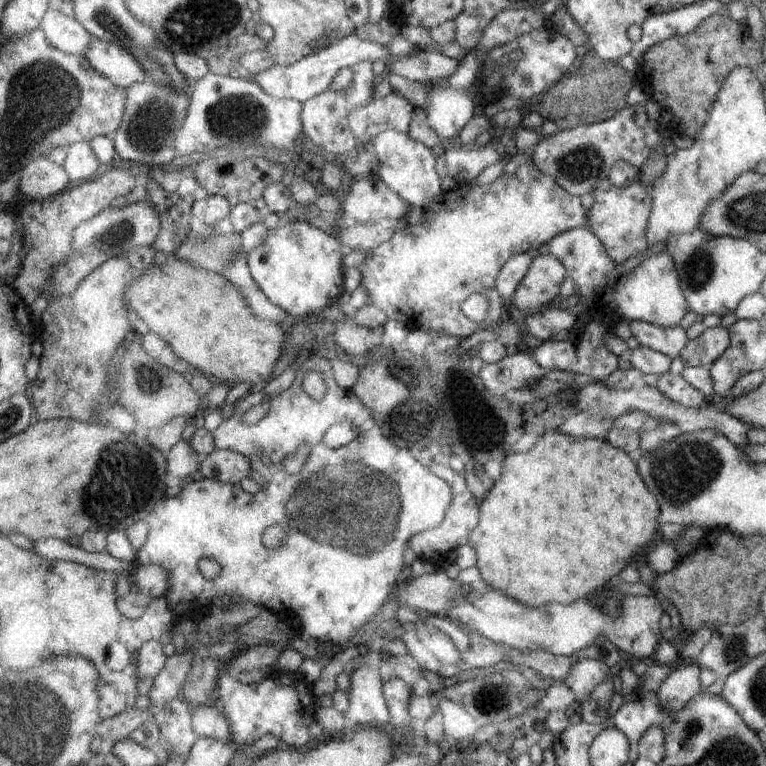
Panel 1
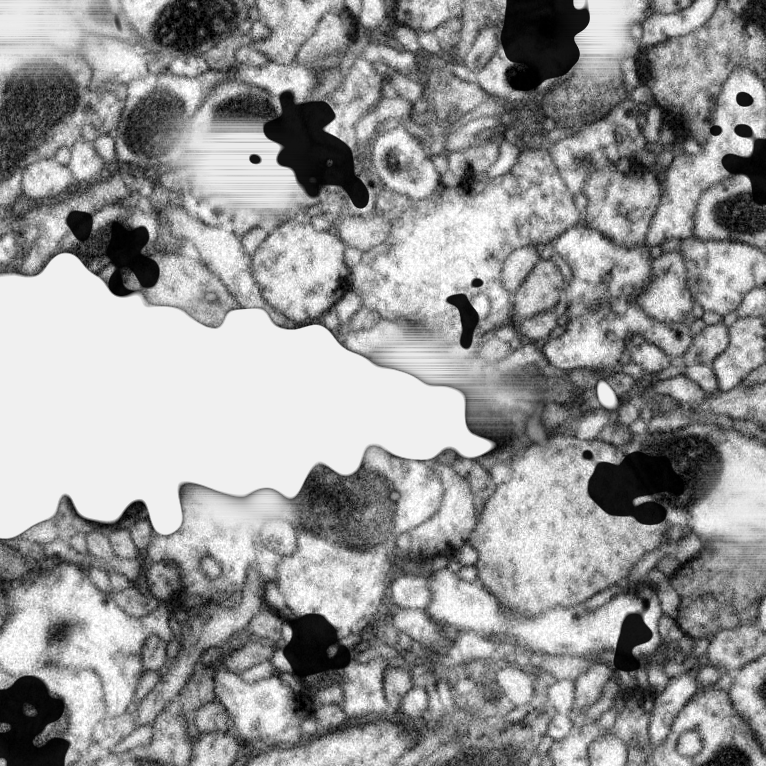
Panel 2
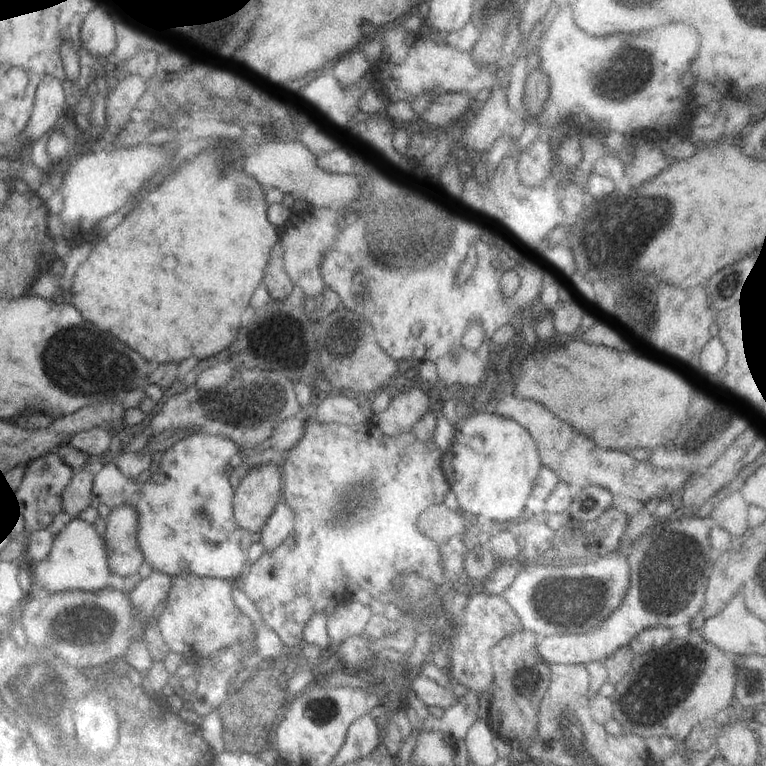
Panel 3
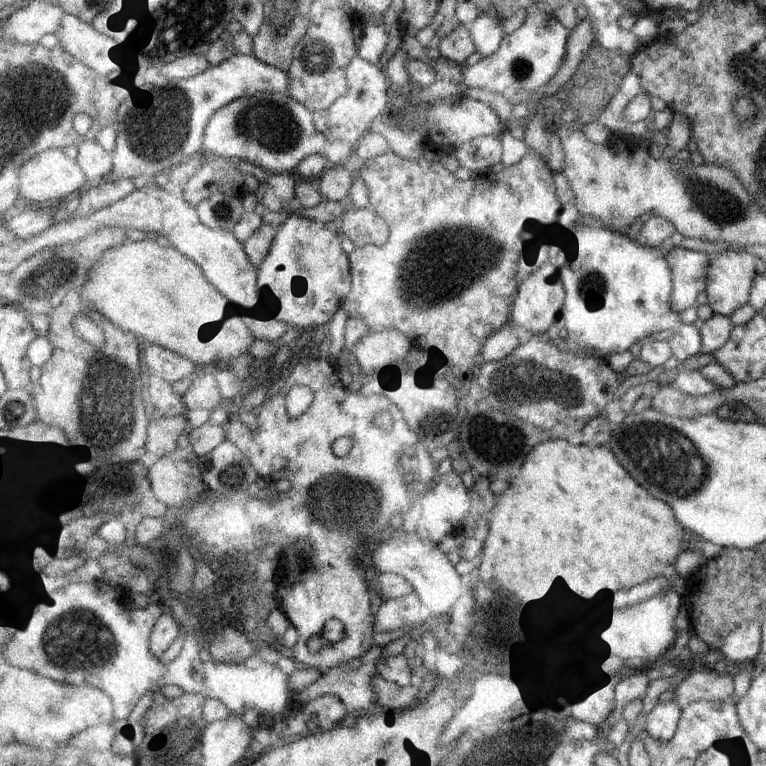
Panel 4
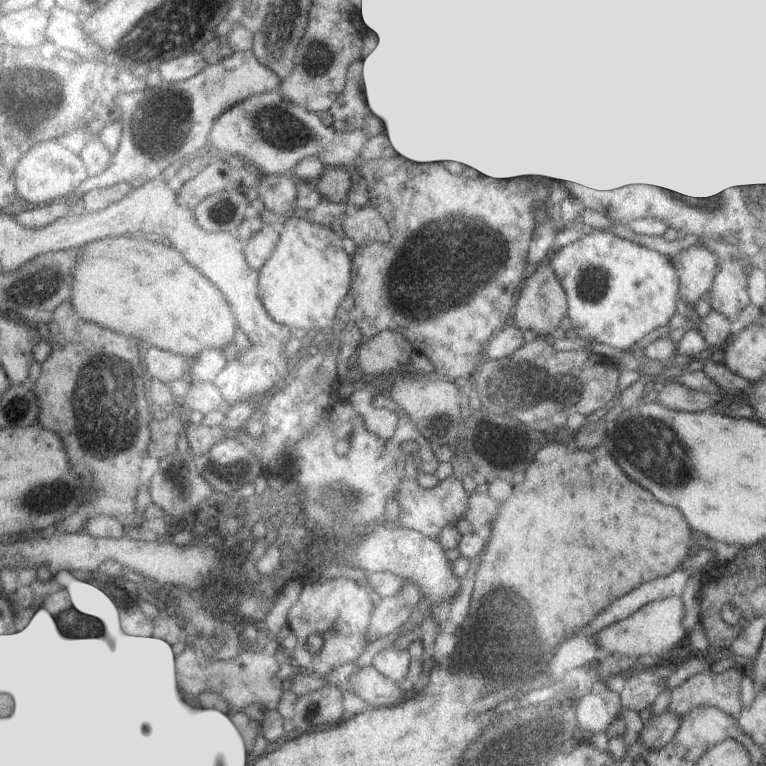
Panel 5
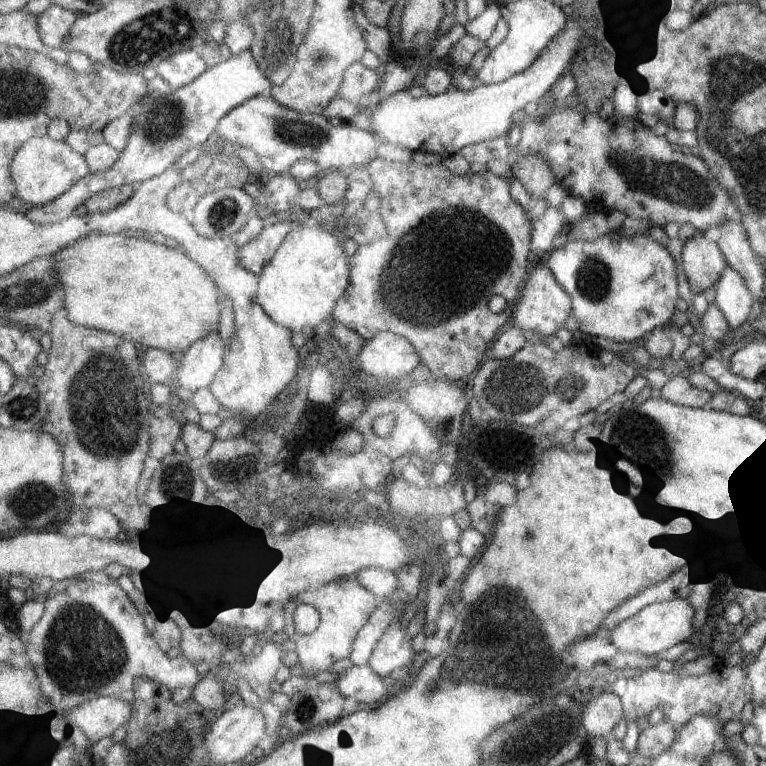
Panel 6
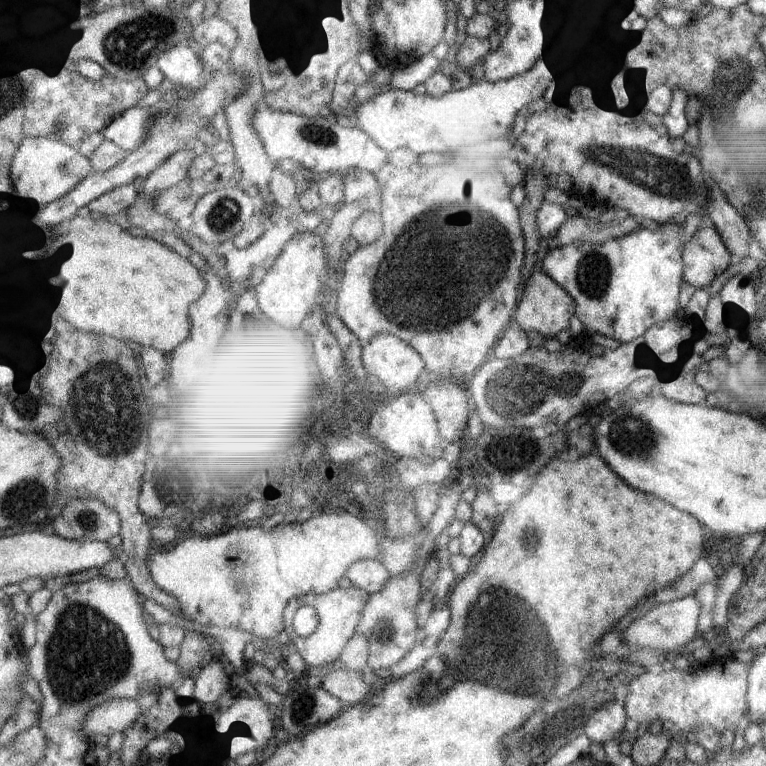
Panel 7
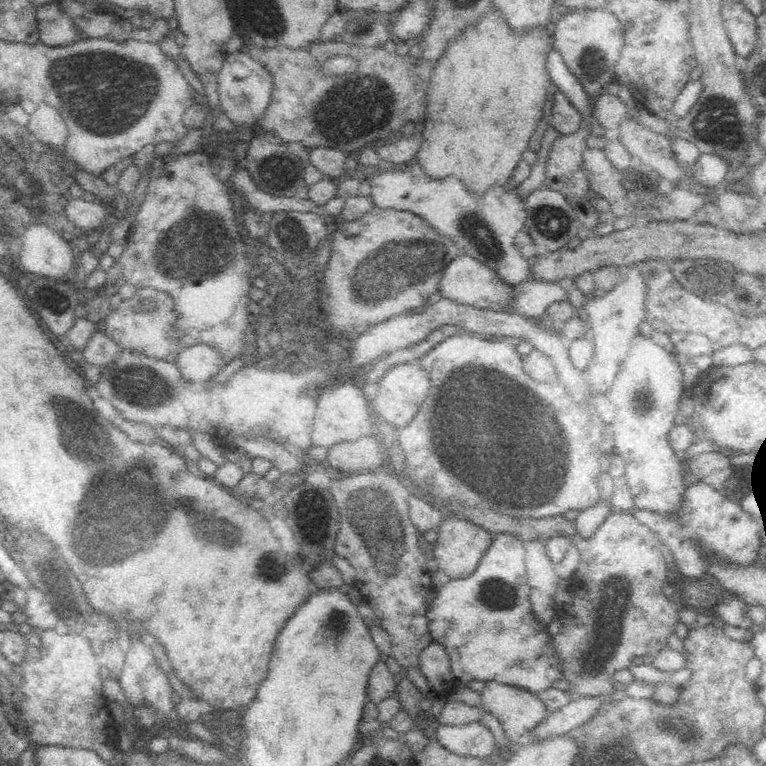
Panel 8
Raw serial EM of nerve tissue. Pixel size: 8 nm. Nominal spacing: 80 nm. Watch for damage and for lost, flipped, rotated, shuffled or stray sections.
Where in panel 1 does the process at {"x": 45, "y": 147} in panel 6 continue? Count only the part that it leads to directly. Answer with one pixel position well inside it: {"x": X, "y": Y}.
{"x": 42, "y": 179}

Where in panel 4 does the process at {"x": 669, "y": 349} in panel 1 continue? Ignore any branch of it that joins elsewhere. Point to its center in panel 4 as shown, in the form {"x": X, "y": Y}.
{"x": 617, "y": 292}

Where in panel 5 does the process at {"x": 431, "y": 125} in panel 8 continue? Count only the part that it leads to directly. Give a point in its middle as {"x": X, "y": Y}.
{"x": 150, "y": 290}

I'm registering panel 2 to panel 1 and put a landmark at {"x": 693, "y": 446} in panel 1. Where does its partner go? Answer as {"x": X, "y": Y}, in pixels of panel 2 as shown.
{"x": 693, "y": 446}

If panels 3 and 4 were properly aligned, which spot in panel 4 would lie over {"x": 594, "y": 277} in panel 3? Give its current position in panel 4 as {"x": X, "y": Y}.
{"x": 139, "y": 453}

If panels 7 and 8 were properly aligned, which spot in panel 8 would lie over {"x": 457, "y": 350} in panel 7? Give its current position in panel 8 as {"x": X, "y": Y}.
{"x": 417, "y": 457}

